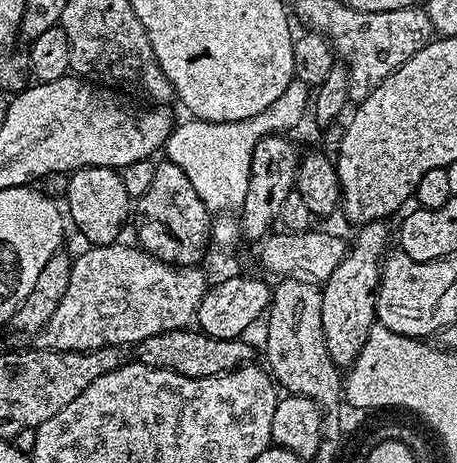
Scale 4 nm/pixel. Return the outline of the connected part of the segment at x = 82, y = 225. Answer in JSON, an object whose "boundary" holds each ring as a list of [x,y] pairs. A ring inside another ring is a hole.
{"boundary":[[[87,166],[81,170],[73,170],[67,175],[66,181],[68,181],[68,210],[66,206],[66,214],[70,219],[71,225],[72,222],[76,225],[76,230],[85,238],[85,243],[91,244],[93,246],[108,246],[114,241],[117,241],[121,237],[120,229],[124,226],[124,221],[129,221],[130,218],[130,199],[128,193],[126,192],[126,184],[122,184],[122,176],[120,175],[120,170],[110,167],[110,166]]]}

